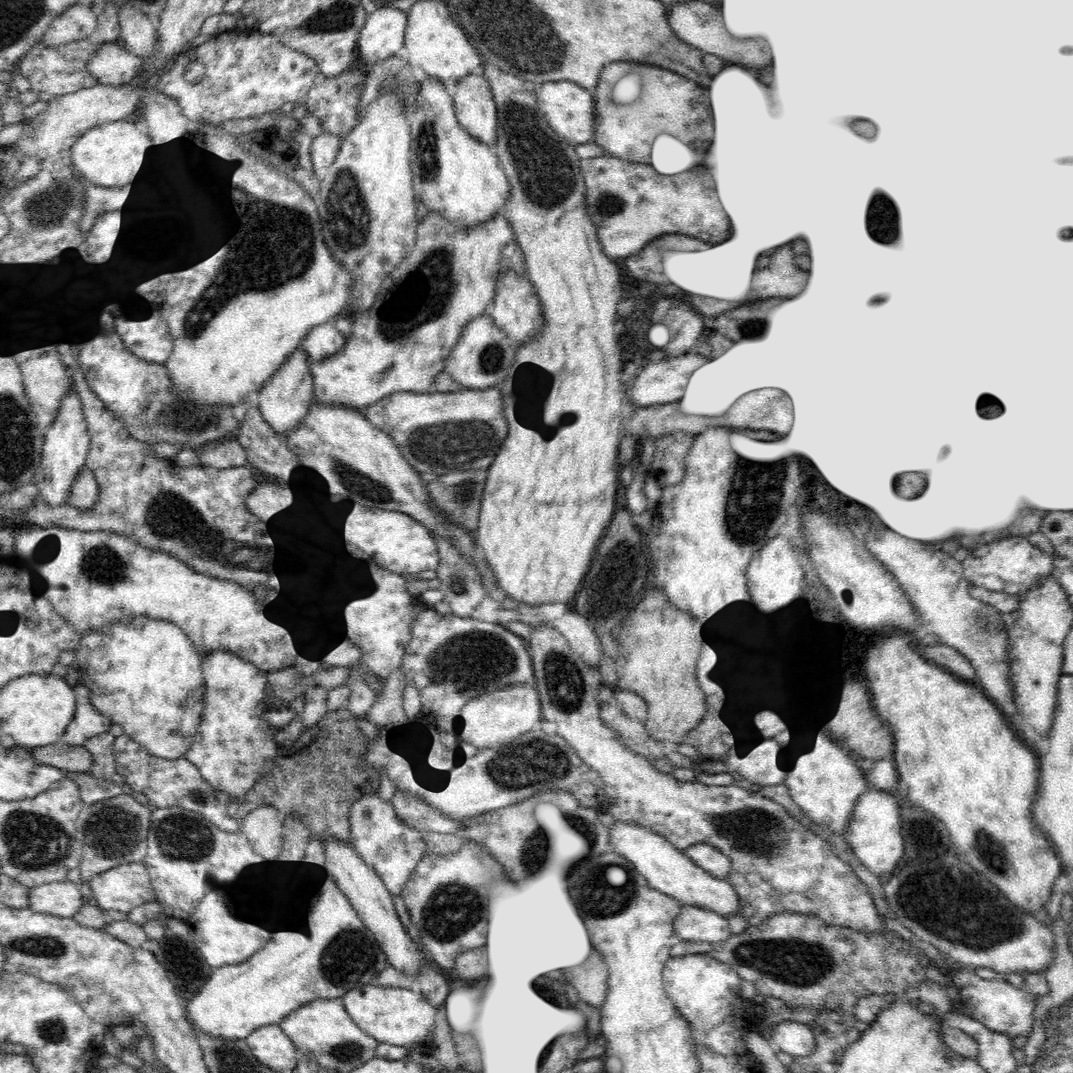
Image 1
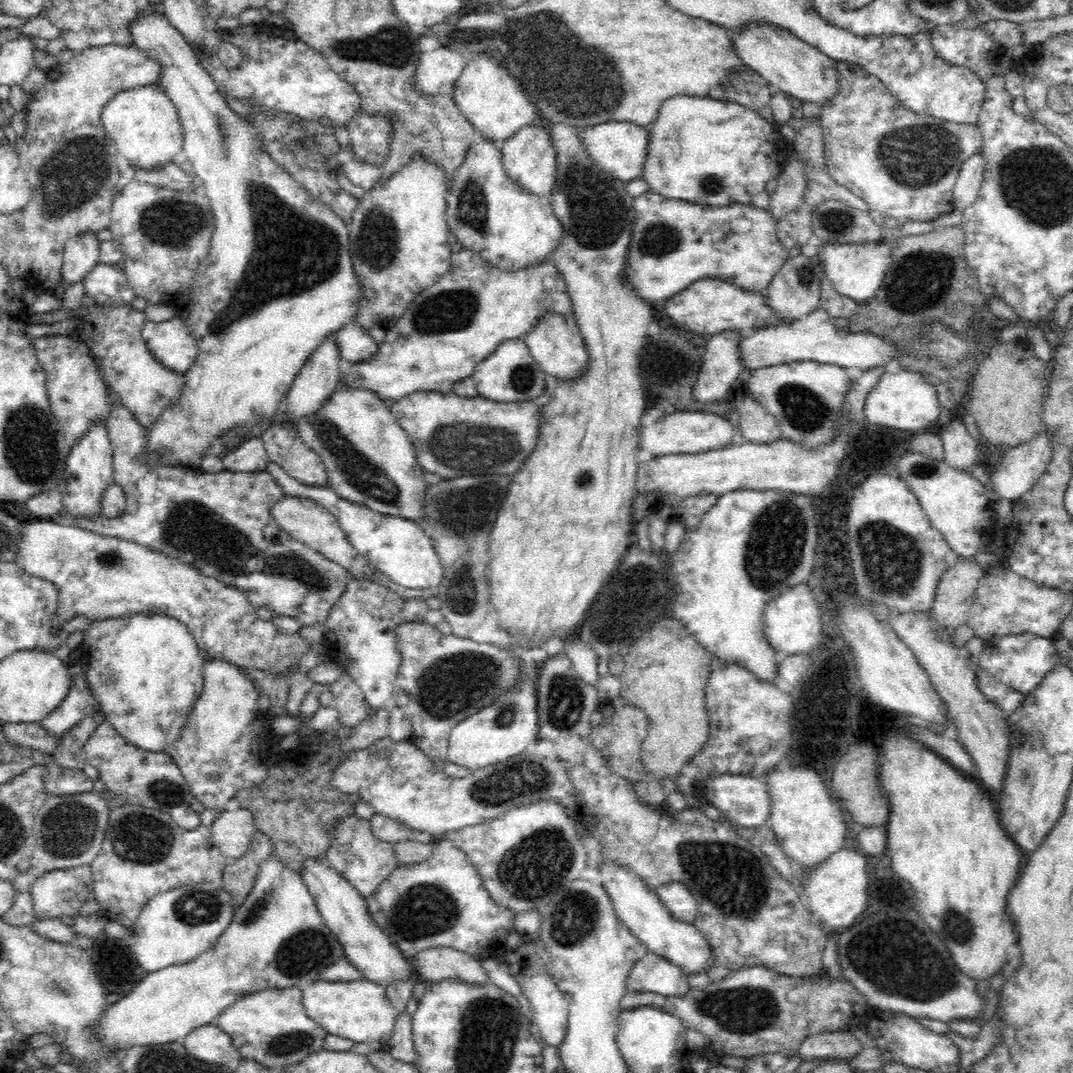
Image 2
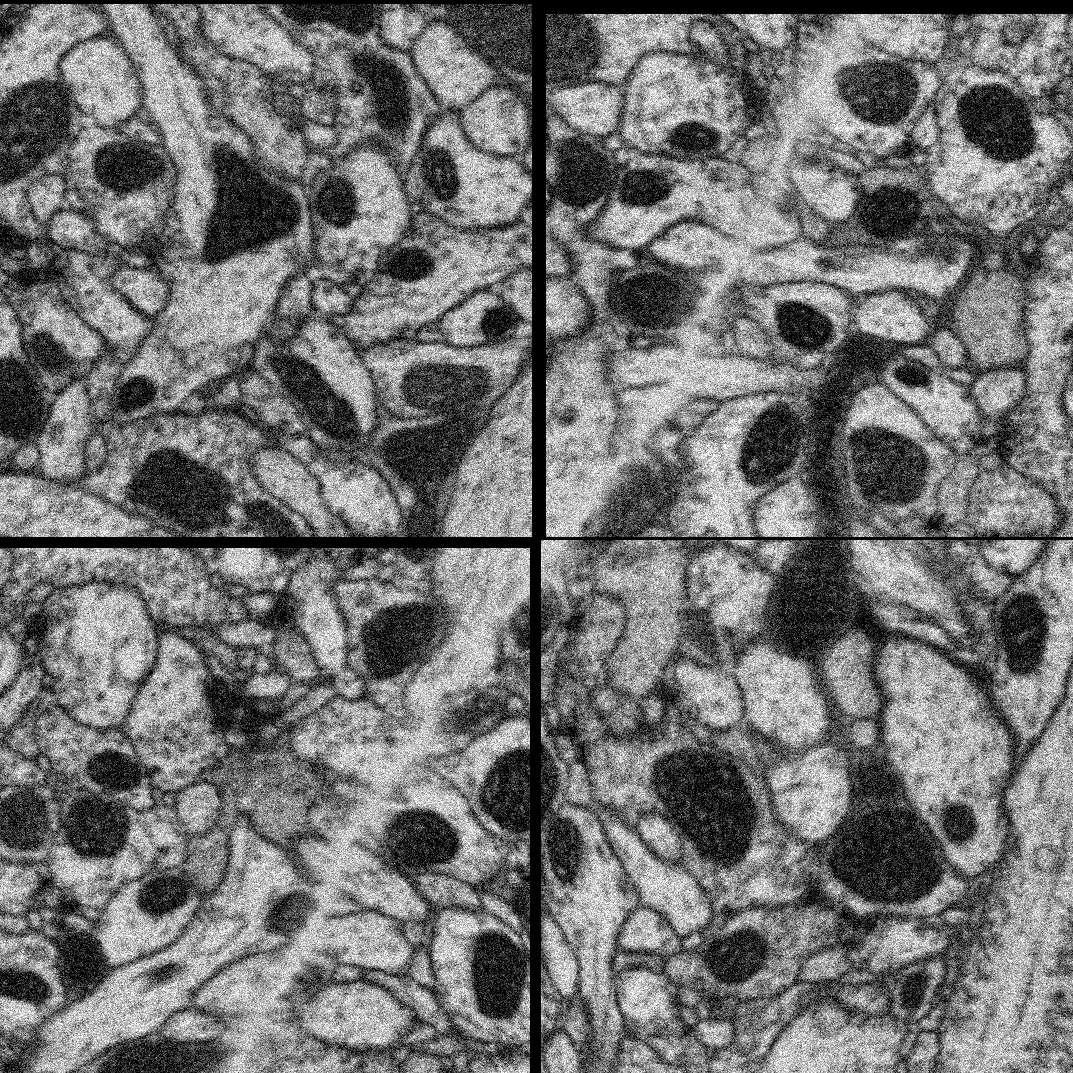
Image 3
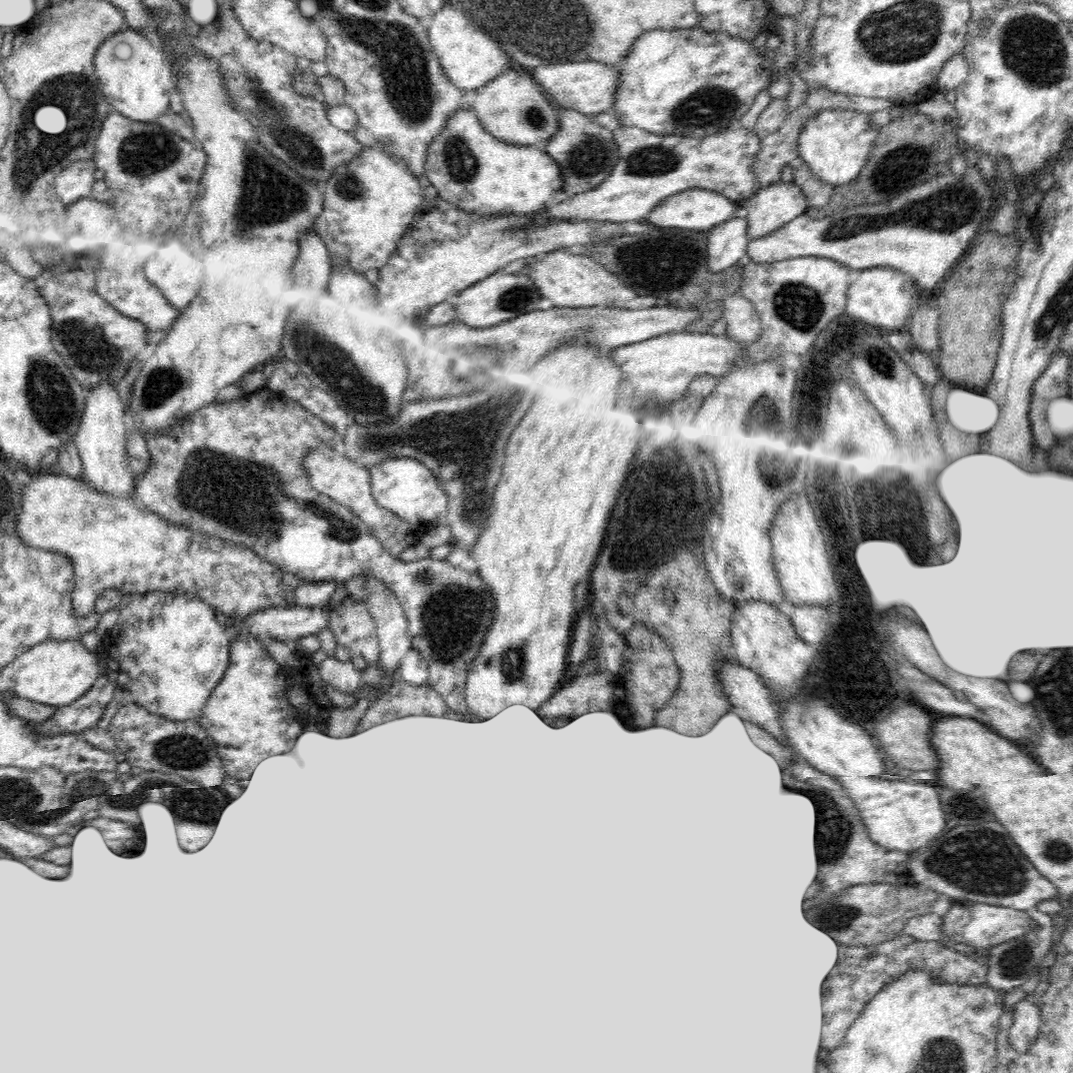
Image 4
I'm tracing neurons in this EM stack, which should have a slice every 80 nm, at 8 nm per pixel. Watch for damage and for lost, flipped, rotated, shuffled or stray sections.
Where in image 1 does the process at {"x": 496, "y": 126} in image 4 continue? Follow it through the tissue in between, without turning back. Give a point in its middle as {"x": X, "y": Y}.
{"x": 474, "y": 104}

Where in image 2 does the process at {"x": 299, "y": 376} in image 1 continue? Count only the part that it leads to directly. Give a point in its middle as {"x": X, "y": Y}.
{"x": 319, "y": 376}

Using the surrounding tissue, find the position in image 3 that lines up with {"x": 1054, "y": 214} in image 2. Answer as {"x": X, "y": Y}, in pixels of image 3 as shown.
{"x": 1013, "y": 147}

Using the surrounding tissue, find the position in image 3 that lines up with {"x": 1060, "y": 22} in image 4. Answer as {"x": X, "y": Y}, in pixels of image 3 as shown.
{"x": 1022, "y": 97}

